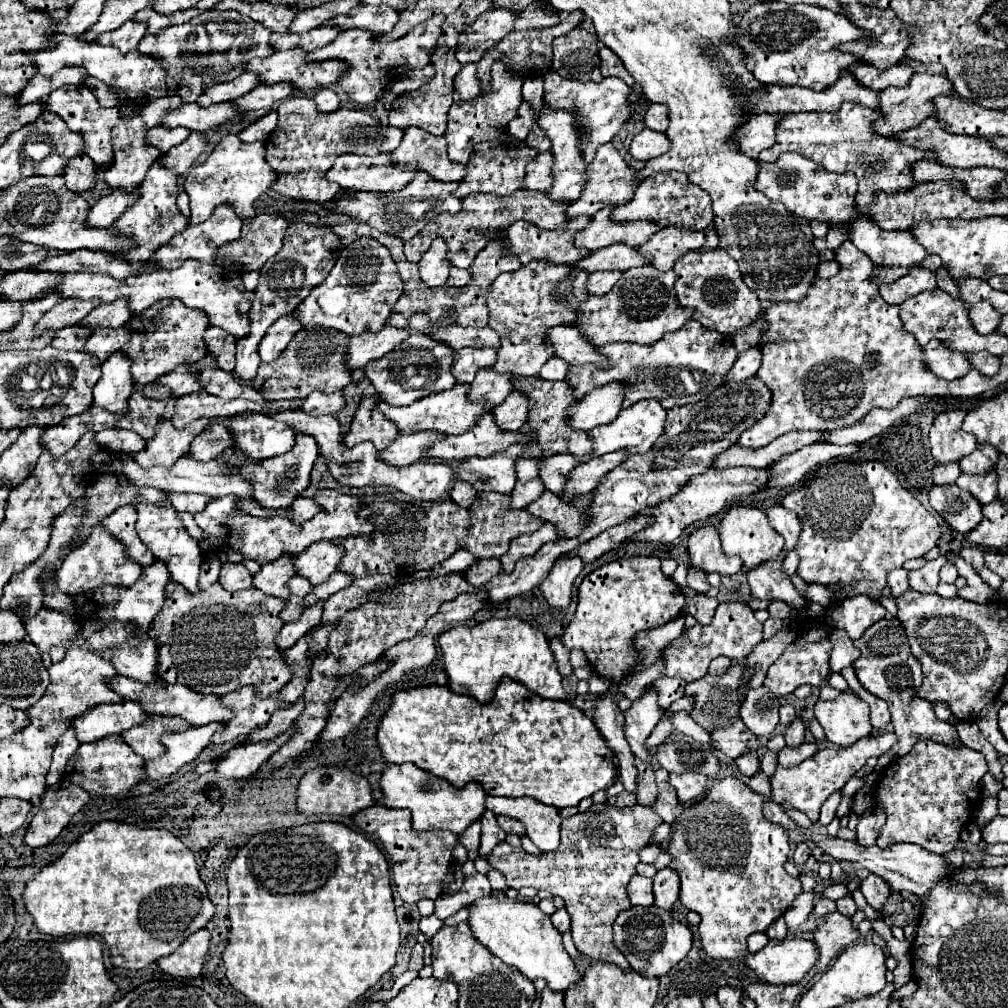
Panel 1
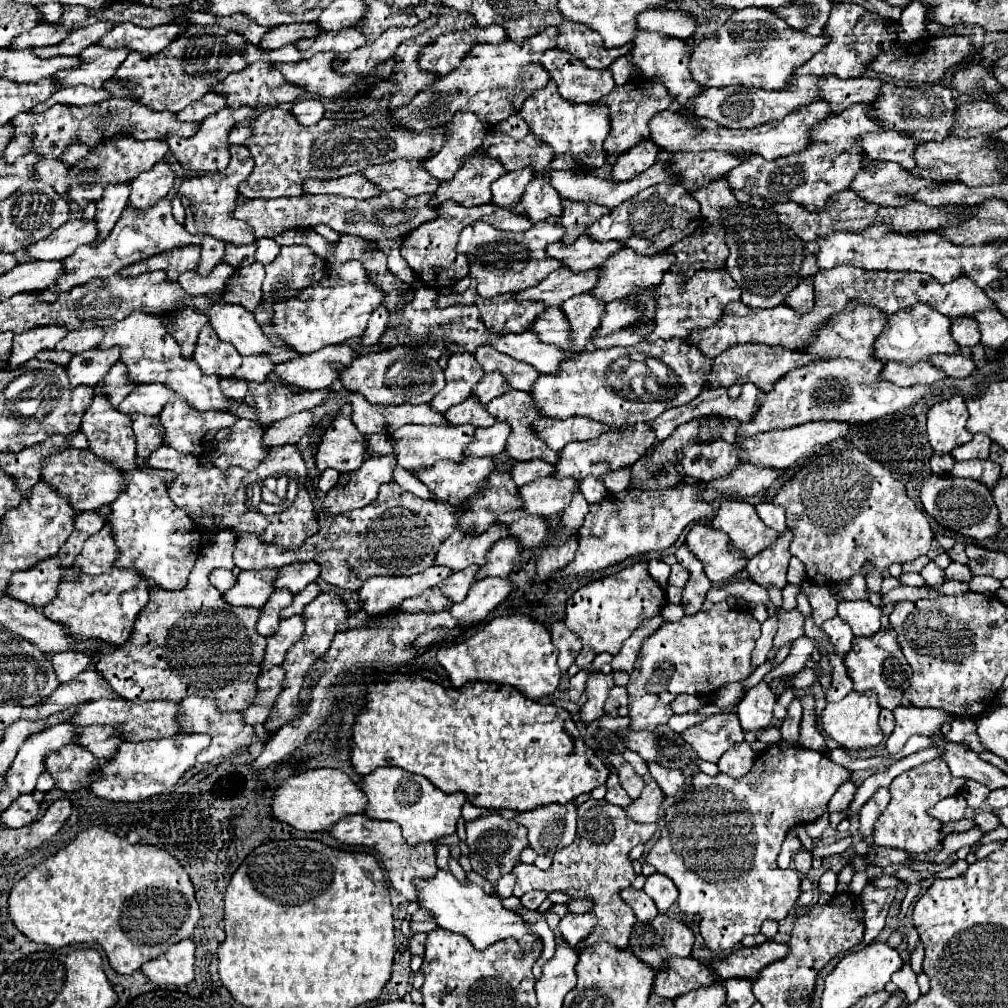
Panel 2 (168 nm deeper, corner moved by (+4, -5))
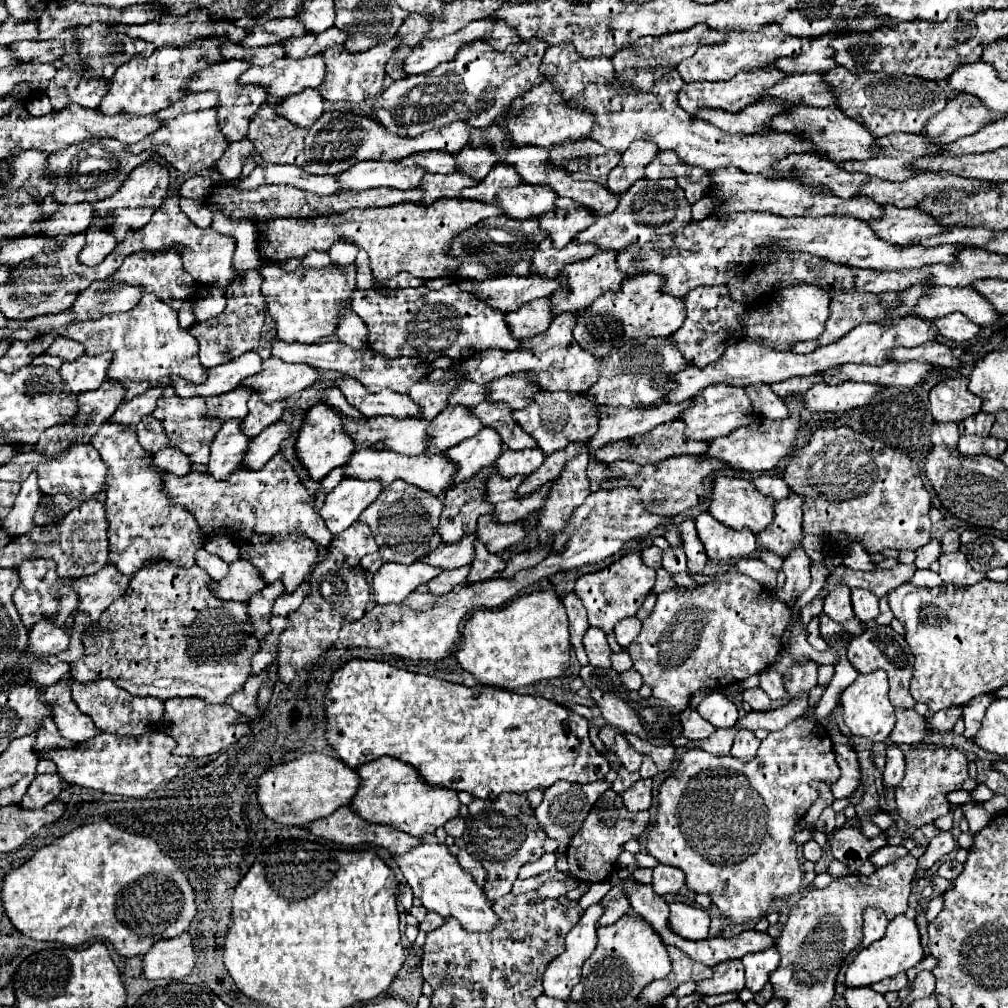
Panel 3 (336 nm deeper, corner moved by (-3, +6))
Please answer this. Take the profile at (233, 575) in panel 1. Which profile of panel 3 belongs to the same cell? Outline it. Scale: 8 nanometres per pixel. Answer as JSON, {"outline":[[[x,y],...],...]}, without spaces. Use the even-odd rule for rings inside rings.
{"outline":[[[200,548],[200,550],[196,552],[196,564],[198,564],[202,570],[206,570],[206,574],[208,574],[210,578],[214,578],[214,580],[224,578],[224,574],[228,572],[228,564],[226,564],[222,558],[206,552],[204,548]]]}

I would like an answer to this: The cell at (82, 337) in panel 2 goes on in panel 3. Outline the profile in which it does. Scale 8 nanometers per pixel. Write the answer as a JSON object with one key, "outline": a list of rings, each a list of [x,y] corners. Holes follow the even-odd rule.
{"outline":[[[56,338],[54,344],[46,350],[46,354],[58,356],[64,362],[72,362],[84,354],[84,346],[80,346],[80,342],[72,342],[70,338]]]}

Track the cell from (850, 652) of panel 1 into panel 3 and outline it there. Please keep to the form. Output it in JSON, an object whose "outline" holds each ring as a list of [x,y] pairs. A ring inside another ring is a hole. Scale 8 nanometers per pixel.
{"outline":[[[838,584],[834,588],[834,592],[830,592],[826,596],[826,602],[824,602],[824,612],[838,624],[842,624],[844,620],[852,618],[854,612],[852,612],[852,602],[850,602],[850,588],[846,584]]]}

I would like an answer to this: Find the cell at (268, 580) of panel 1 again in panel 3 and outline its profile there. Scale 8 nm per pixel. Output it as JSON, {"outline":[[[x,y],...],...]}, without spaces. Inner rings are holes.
{"outline":[[[232,562],[228,574],[220,582],[208,584],[210,592],[220,600],[244,602],[256,590],[264,588],[264,580],[252,570],[250,562]]]}

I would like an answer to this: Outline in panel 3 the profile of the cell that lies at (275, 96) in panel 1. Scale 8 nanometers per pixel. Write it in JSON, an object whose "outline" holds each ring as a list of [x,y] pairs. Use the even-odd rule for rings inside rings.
{"outline":[[[214,108],[202,110],[202,112],[180,114],[178,118],[166,120],[148,138],[148,150],[154,154],[160,154],[178,172],[208,170],[212,166],[216,166],[216,162],[222,158],[226,148],[228,148],[228,142],[224,142],[224,136],[220,134],[220,130],[216,126],[216,110]]]}

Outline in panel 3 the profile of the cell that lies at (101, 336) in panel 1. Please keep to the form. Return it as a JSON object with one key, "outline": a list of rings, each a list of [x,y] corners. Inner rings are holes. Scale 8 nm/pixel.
{"outline":[[[112,354],[100,356],[80,356],[76,362],[64,362],[60,366],[60,376],[66,384],[66,390],[80,394],[96,390],[106,380],[106,368],[112,360]]]}

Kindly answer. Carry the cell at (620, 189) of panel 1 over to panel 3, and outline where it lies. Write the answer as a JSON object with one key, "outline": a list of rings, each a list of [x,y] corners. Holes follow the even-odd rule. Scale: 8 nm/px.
{"outline":[[[556,198],[556,210],[540,216],[540,228],[548,232],[554,248],[560,250],[568,242],[572,242],[578,232],[586,230],[594,220],[596,218],[582,210],[582,206],[568,202],[568,198]]]}

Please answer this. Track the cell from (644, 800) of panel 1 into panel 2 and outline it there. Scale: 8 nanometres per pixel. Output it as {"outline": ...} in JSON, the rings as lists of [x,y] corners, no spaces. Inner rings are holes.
{"outline":[[[611,753],[609,761],[611,761],[611,763],[615,765],[615,769],[619,771],[619,783],[621,783],[621,787],[623,787],[623,789],[627,791],[627,795],[635,801],[635,799],[641,795],[643,787],[645,787],[645,779],[633,771],[633,767],[621,757],[621,753]]]}

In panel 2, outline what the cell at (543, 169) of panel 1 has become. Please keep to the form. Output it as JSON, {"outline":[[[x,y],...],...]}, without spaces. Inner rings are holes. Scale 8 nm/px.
{"outline":[[[529,167],[505,173],[505,177],[499,177],[491,185],[493,203],[499,205],[499,207],[515,209],[515,205],[519,205],[523,193],[525,193],[525,185],[531,179],[533,179],[533,169],[529,169]]]}

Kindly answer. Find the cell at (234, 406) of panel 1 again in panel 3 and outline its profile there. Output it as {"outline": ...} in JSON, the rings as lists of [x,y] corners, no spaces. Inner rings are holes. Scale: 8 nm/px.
{"outline":[[[168,386],[162,392],[162,396],[158,398],[156,410],[152,412],[152,416],[162,422],[162,428],[168,436],[168,446],[172,446],[172,448],[180,450],[182,454],[186,454],[192,466],[206,466],[208,464],[212,438],[216,436],[216,432],[222,426],[220,422],[212,422],[208,418],[204,420],[204,406],[206,406],[204,398],[178,398],[174,394],[172,386]]]}

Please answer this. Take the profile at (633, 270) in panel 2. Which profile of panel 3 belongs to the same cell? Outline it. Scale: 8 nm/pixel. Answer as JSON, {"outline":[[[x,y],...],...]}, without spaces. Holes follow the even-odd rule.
{"outline":[[[598,250],[592,258],[568,264],[562,268],[562,272],[558,276],[564,276],[566,282],[564,286],[560,286],[558,290],[554,290],[550,294],[550,302],[552,302],[552,314],[558,316],[562,312],[580,312],[584,308],[588,308],[600,294],[608,292],[608,290],[616,290],[616,286],[620,286],[620,282],[626,278],[618,266],[616,266],[616,252],[608,250],[602,252]]]}

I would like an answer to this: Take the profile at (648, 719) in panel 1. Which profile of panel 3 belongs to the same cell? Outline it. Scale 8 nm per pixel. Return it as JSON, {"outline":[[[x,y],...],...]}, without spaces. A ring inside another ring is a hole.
{"outline":[[[728,566],[716,572],[716,580],[706,582],[698,588],[676,586],[658,594],[652,614],[642,620],[640,634],[630,642],[626,650],[634,662],[634,670],[642,674],[644,684],[652,686],[652,694],[668,702],[670,706],[676,706],[676,710],[680,712],[688,706],[696,690],[714,690],[716,682],[718,688],[726,688],[732,682],[740,682],[752,674],[762,672],[764,668],[770,668],[778,652],[782,650],[780,638],[790,624],[790,606],[776,600],[768,588],[760,586],[750,576],[744,576],[734,566]]]}

